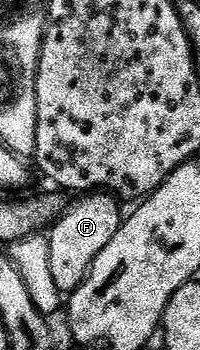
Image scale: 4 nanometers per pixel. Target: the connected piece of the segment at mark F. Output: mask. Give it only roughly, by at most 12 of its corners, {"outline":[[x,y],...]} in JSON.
{"outline":[[93,190],[51,225],[50,273],[63,294],[88,277],[122,223]]}

